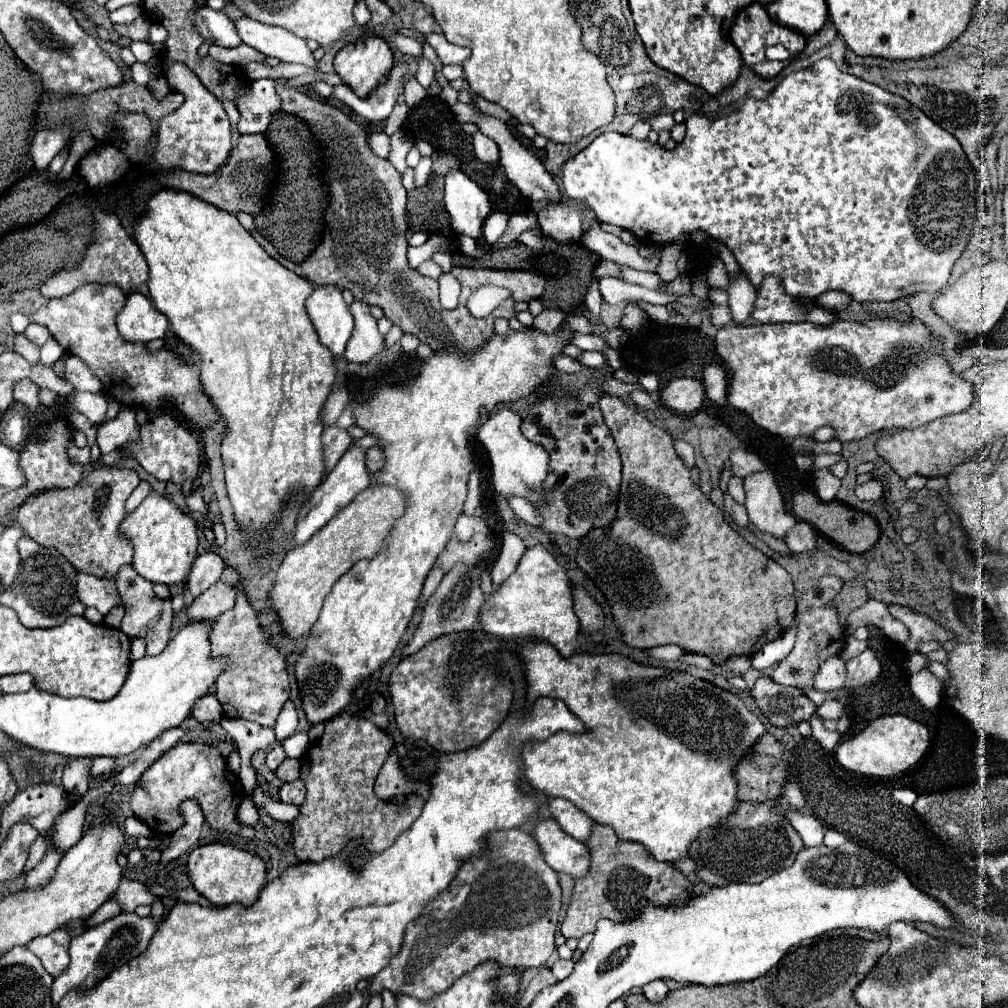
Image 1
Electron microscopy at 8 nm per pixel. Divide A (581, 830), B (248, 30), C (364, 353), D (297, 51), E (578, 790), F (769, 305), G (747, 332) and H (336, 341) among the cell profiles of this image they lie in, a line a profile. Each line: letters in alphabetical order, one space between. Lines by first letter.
A
B D
C
E
F
G
H

